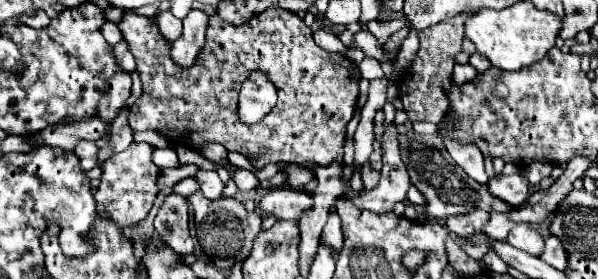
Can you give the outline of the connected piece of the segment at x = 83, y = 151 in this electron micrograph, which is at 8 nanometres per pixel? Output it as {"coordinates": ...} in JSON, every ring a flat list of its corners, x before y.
{"coordinates":[[82,141,82,143,76,145,74,153,80,157,80,163,82,163,84,171,90,171,92,167,98,165,98,145,96,143]]}

